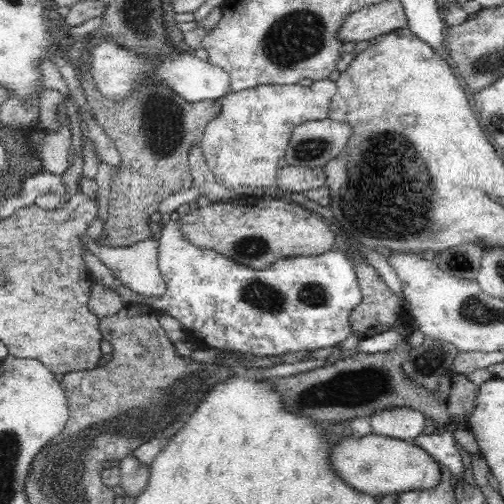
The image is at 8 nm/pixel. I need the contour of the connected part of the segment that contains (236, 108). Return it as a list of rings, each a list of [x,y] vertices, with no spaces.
[[[322,79],[310,86],[260,85],[248,90],[226,93],[221,100],[221,113],[202,132],[200,145],[208,169],[218,184],[224,186],[272,186],[278,174],[278,161],[285,158],[287,146],[295,127],[304,122],[325,120],[330,116],[332,97],[336,94],[334,81]]]

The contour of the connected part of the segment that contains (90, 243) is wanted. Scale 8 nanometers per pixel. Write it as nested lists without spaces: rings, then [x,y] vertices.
[[[89,235],[82,237],[82,243],[86,244],[88,250],[96,255],[97,260],[100,260],[106,266],[115,280],[118,280],[122,285],[127,286],[132,292],[138,293],[141,297],[154,298],[162,296],[166,292],[166,283],[161,276],[159,270],[159,239],[152,235],[146,240],[140,240],[126,247],[104,246],[98,244]]]

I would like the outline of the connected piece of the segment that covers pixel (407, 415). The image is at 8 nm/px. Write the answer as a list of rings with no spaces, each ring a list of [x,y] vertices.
[[[408,407],[386,409],[369,416],[371,430],[376,435],[412,441],[424,428],[426,417]]]

